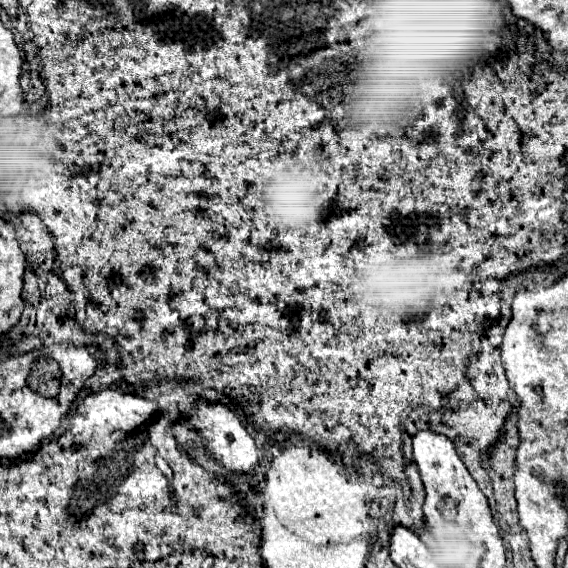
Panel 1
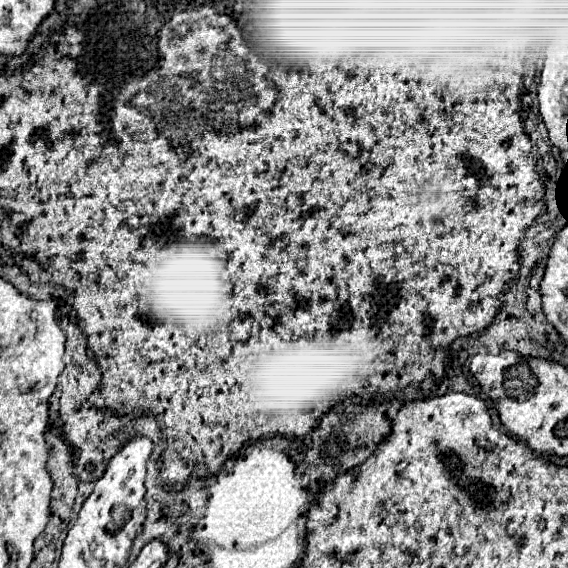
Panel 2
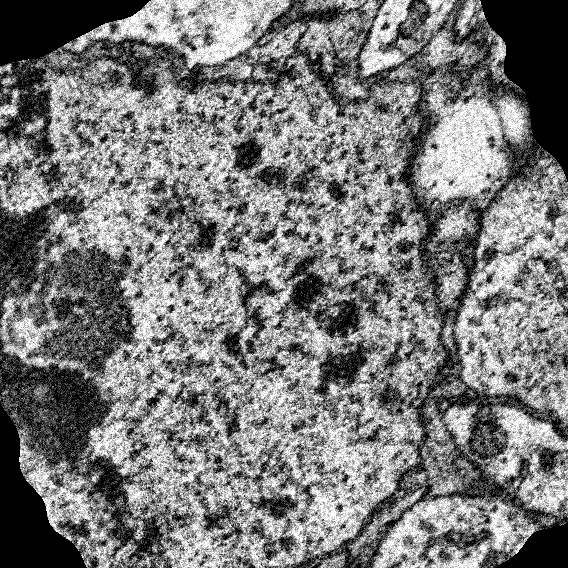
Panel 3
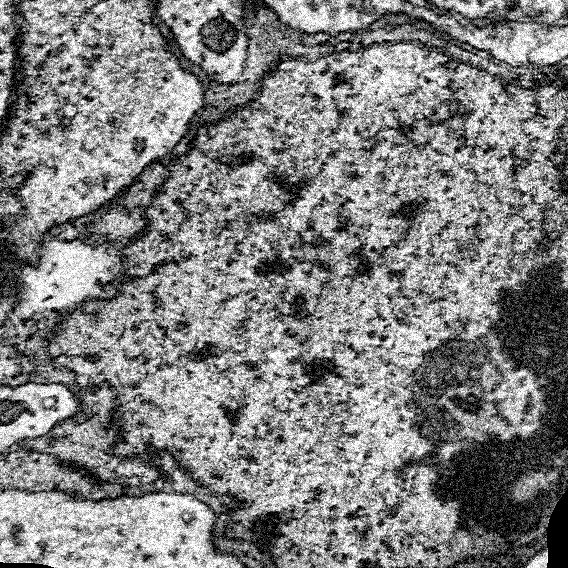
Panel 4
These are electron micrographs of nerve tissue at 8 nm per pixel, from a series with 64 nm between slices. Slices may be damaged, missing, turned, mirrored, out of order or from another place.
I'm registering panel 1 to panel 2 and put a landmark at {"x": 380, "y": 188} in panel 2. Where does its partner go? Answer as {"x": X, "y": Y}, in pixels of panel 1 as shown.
{"x": 187, "y": 188}

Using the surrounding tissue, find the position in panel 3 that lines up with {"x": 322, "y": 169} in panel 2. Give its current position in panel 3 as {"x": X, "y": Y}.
{"x": 202, "y": 374}

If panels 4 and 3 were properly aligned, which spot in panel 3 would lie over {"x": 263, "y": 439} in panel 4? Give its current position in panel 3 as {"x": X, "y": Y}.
{"x": 203, "y": 150}

